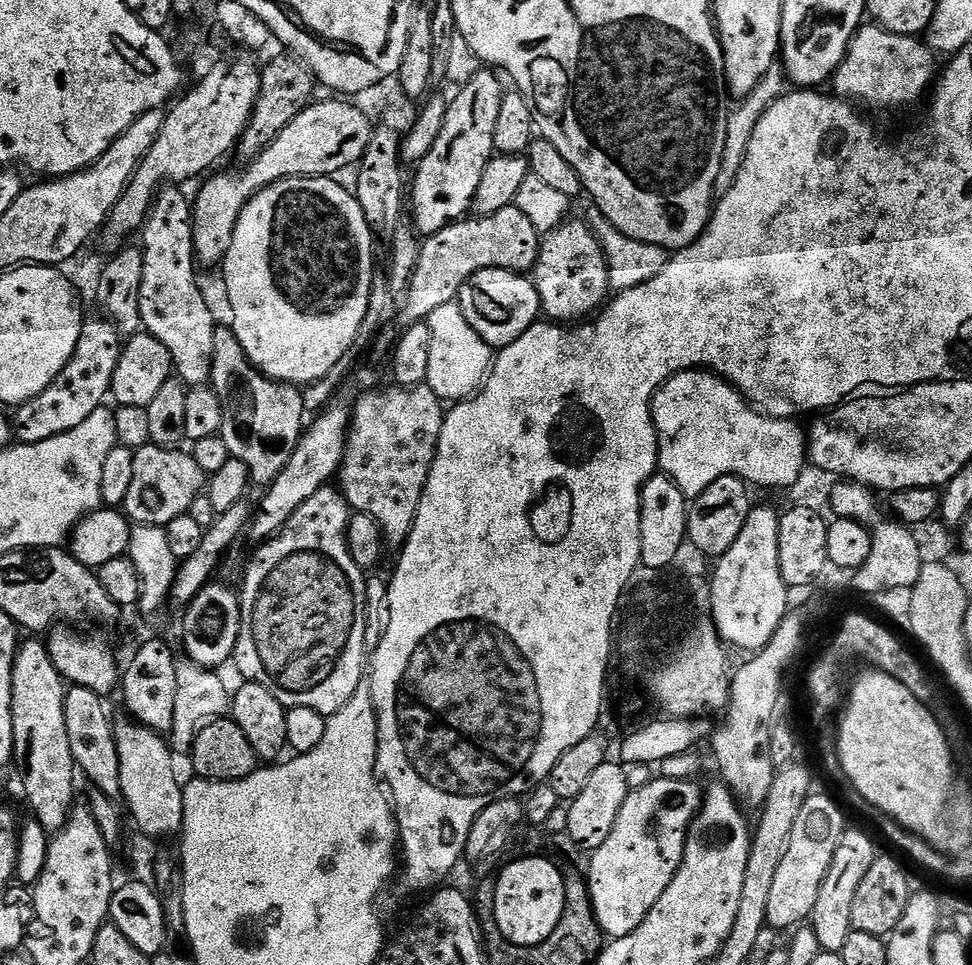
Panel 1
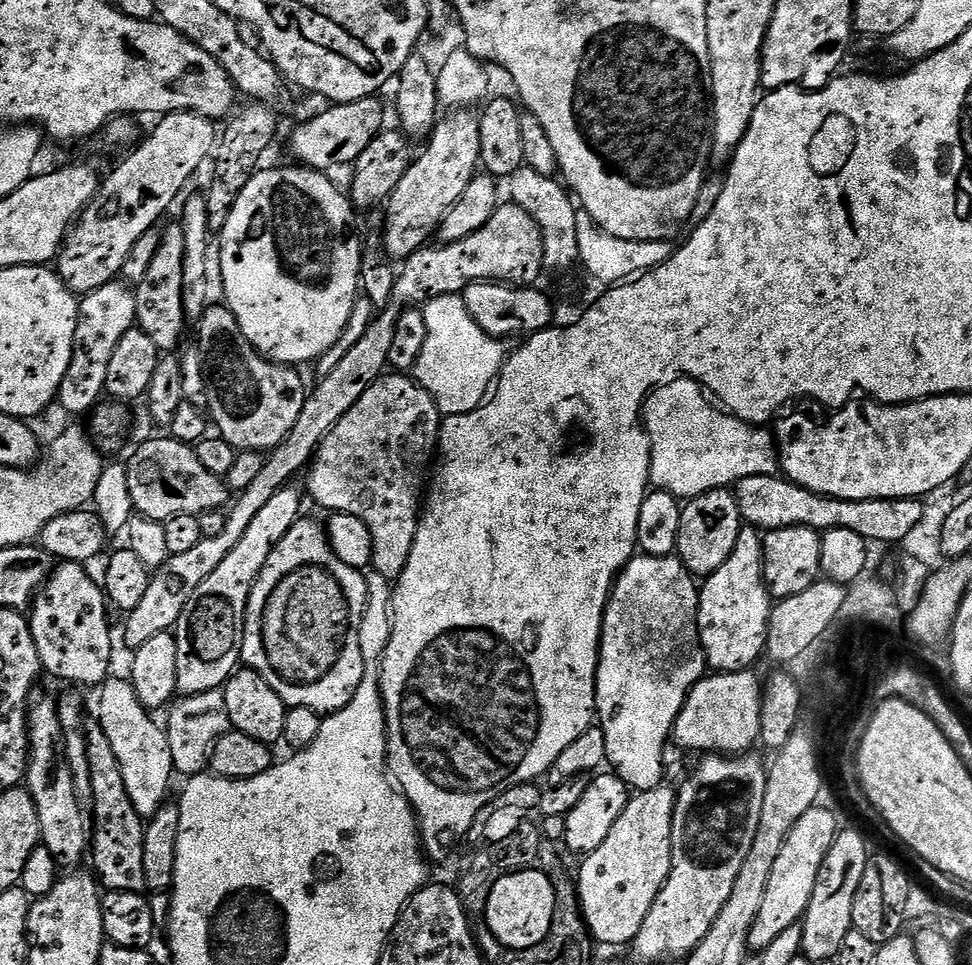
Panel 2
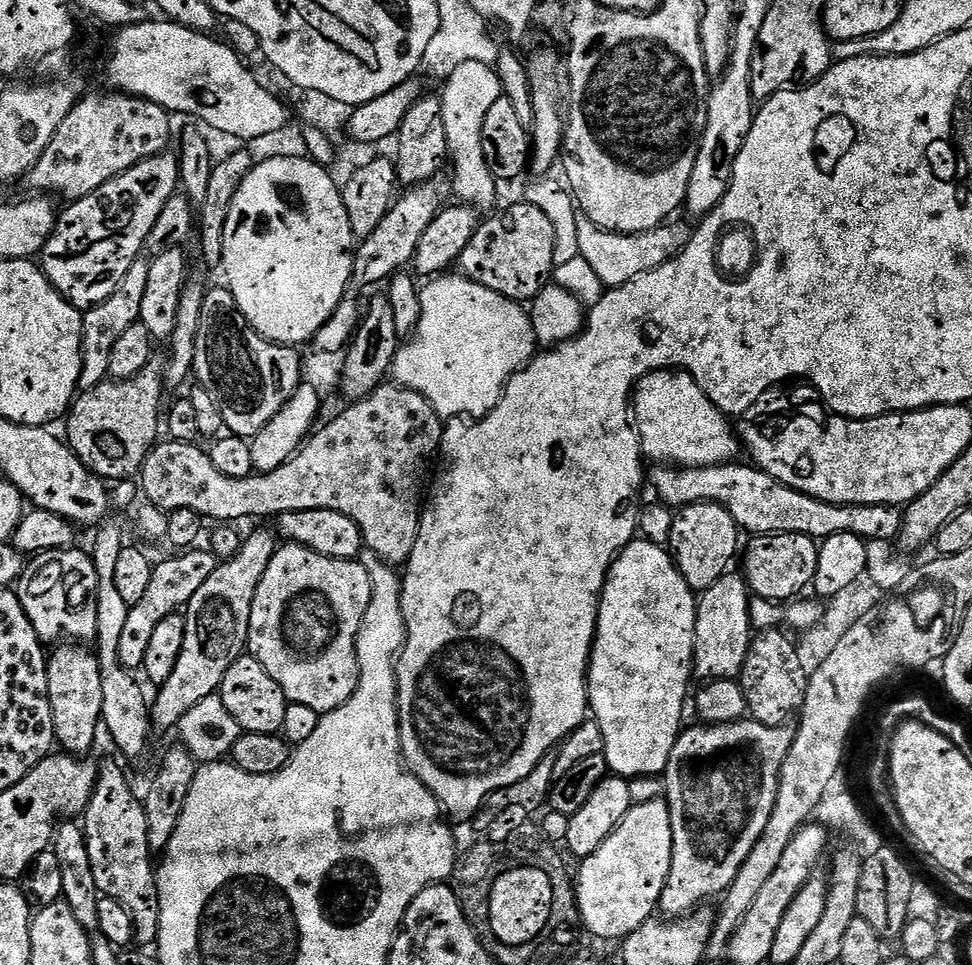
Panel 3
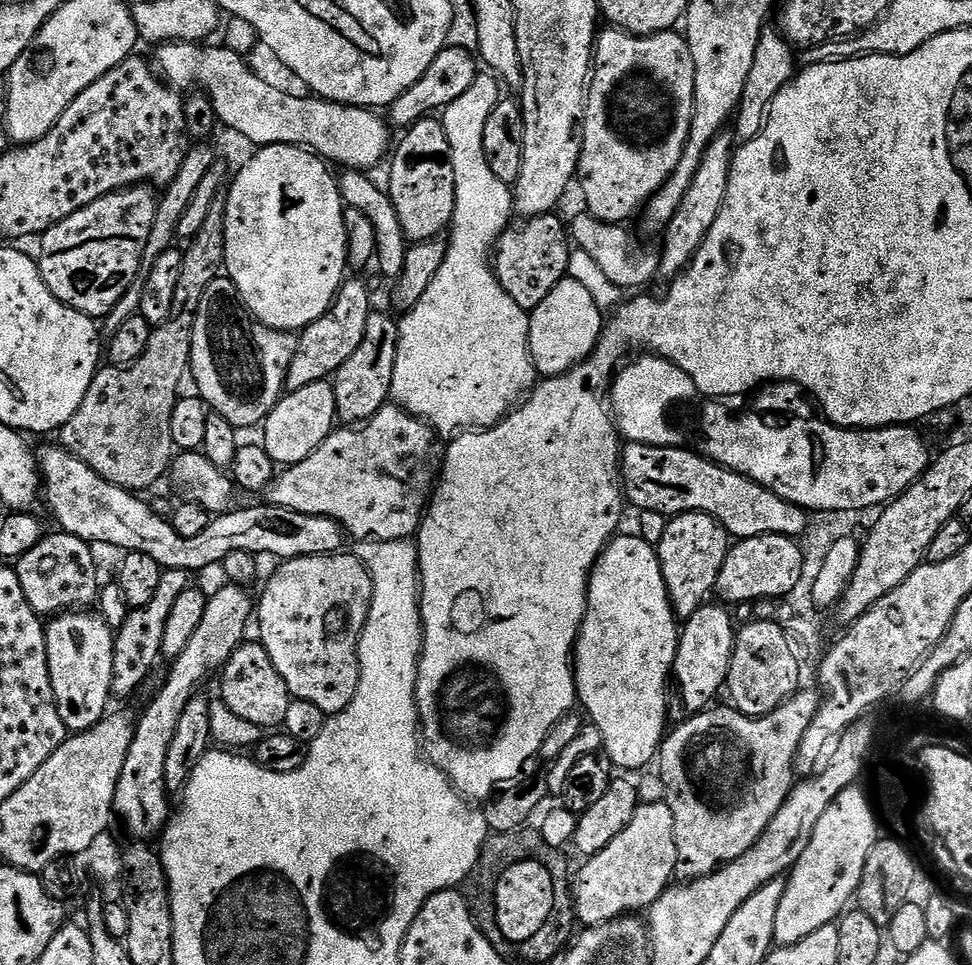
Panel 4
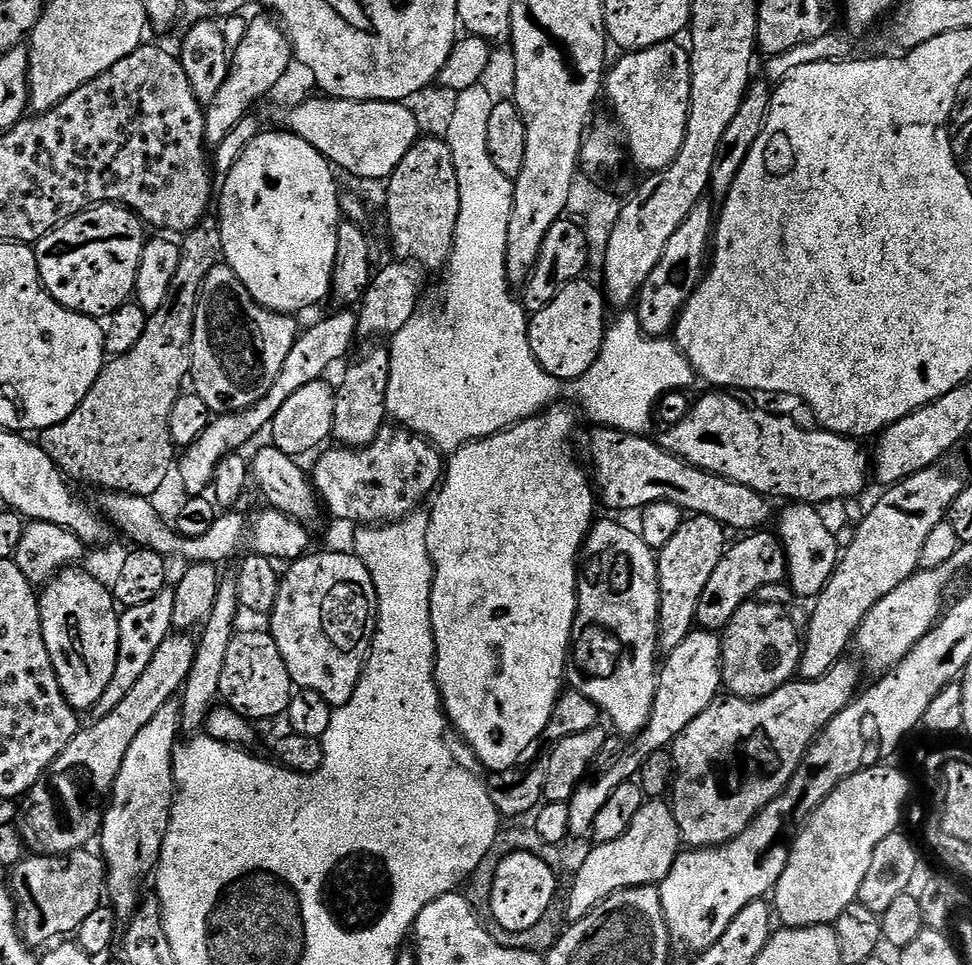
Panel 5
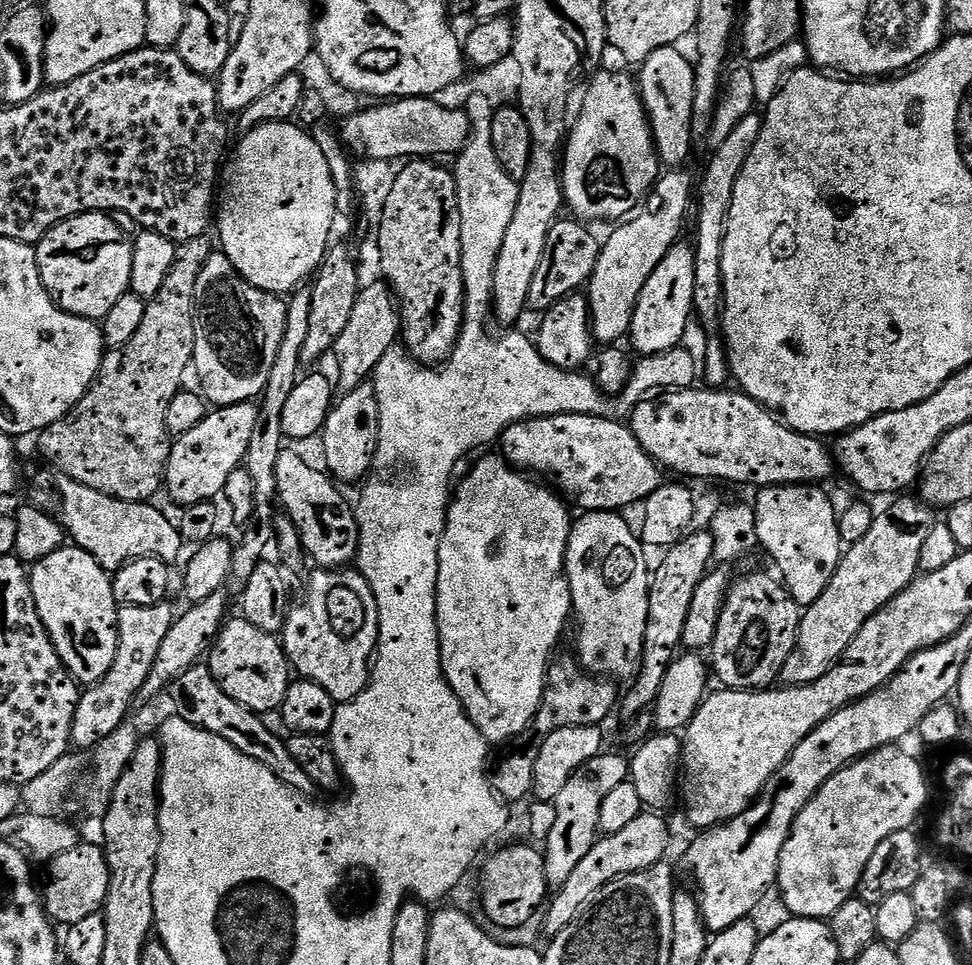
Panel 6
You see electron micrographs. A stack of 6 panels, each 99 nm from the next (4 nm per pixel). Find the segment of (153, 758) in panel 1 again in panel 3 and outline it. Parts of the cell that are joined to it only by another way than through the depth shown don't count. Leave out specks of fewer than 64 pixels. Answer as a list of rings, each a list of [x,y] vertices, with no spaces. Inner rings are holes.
[[[116,548],[116,554],[114,558],[110,560],[100,560],[100,558],[93,558],[95,562],[95,570],[98,574],[98,609],[97,609],[97,625],[95,645],[98,646],[96,649],[96,657],[99,662],[99,672],[102,674],[102,698],[103,698],[103,714],[101,721],[103,727],[107,728],[113,742],[118,746],[119,750],[130,758],[136,758],[143,754],[148,744],[148,734],[152,732],[151,727],[151,715],[150,706],[148,703],[148,697],[146,698],[141,686],[136,682],[133,673],[129,672],[129,669],[124,668],[120,664],[118,658],[118,643],[119,635],[122,634],[123,627],[126,626],[126,617],[129,614],[130,605],[123,601],[119,595],[118,588],[114,583],[115,577],[115,563],[118,562],[118,557],[121,553],[122,548]]]

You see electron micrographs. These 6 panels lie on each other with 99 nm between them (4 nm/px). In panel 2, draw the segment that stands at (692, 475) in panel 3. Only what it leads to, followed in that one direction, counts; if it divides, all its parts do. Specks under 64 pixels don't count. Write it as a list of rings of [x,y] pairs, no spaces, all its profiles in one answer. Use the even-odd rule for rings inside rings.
[[[751,476],[742,478],[734,485],[736,500],[740,504],[740,518],[745,525],[759,528],[764,532],[773,532],[786,526],[806,526],[818,533],[825,533],[832,528],[854,530],[867,542],[877,540],[880,544],[896,544],[904,540],[924,520],[923,499],[914,500],[836,500],[833,496],[820,496],[817,492],[806,490],[802,486],[792,483],[787,478],[775,476]]]

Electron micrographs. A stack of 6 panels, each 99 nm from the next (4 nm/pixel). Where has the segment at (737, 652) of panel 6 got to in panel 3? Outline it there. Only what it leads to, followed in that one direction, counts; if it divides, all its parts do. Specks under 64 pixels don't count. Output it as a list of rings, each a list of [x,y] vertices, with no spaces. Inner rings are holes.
[[[767,630],[757,631],[751,637],[751,644],[745,656],[744,665],[738,675],[738,683],[744,695],[744,706],[747,715],[760,724],[766,726],[787,725],[788,715],[799,713],[800,707],[804,704],[804,695],[808,689],[809,669],[804,669],[804,664],[800,661],[800,656],[796,653],[796,648],[792,645],[792,640],[788,636],[783,636],[783,631]]]

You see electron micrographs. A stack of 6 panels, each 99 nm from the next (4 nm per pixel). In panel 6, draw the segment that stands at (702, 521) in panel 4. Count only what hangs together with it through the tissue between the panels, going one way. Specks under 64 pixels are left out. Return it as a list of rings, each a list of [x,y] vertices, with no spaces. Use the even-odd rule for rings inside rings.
[[[708,530],[691,531],[661,555],[664,557],[657,568],[655,565],[648,586],[648,617],[640,668],[627,685],[628,693],[625,696],[623,693],[618,704],[619,711],[624,711],[625,717],[636,717],[655,705],[658,690],[662,690],[662,682],[666,678],[666,670],[670,670],[673,660],[681,651],[690,602],[694,599],[694,590],[698,590],[698,582],[702,582],[702,578],[710,571],[714,544],[714,538]]]

